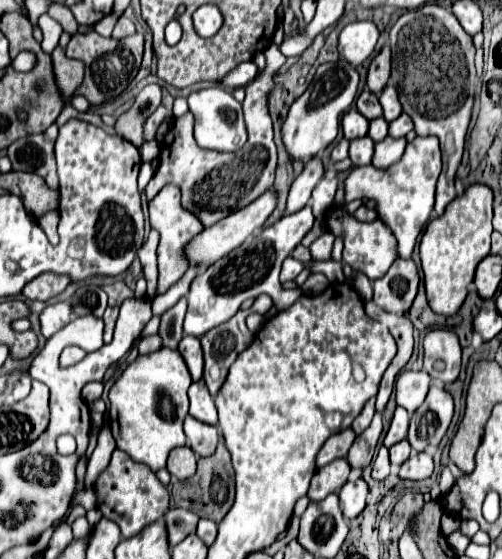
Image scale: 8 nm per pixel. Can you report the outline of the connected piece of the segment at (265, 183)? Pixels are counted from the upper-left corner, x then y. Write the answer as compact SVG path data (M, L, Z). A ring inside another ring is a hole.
M275 43L265 49L267 67L261 71L261 77L251 81L245 87L245 125L247 125L247 143L237 153L219 153L219 151L205 151L195 143L193 137L193 115L185 113L183 117L175 119L171 131L161 143L159 155L159 169L145 187L147 199L151 199L163 185L175 183L181 187L183 193L183 207L193 211L205 227L215 225L217 221L225 219L233 211L243 209L251 201L255 201L263 191L273 187L275 169L277 169L277 147L273 141L273 125L267 111L267 95L273 87L273 75L285 63L285 55L279 51Z

